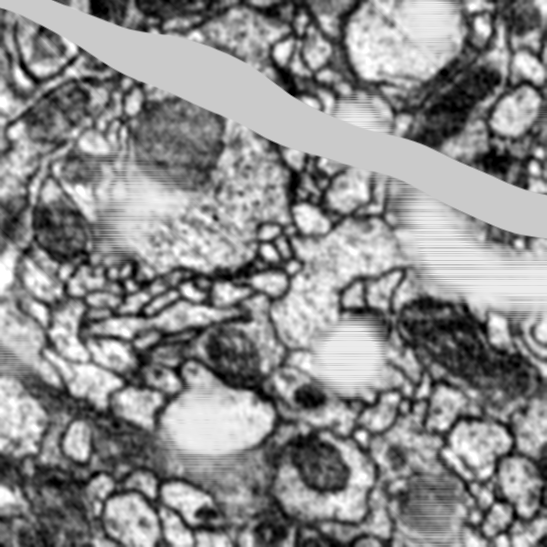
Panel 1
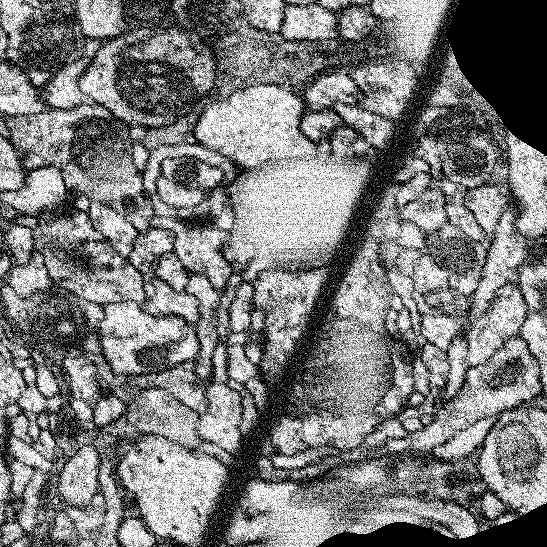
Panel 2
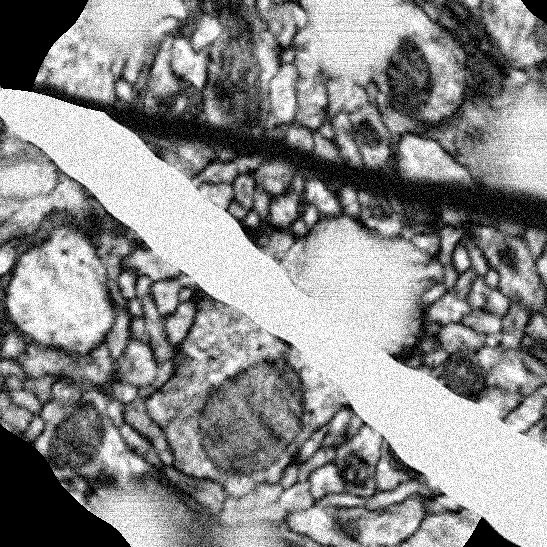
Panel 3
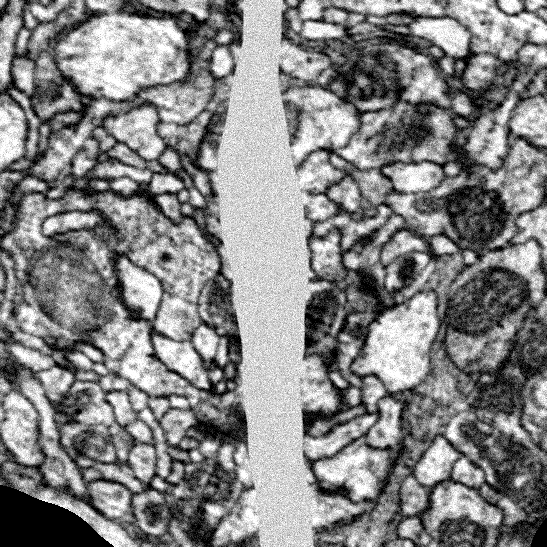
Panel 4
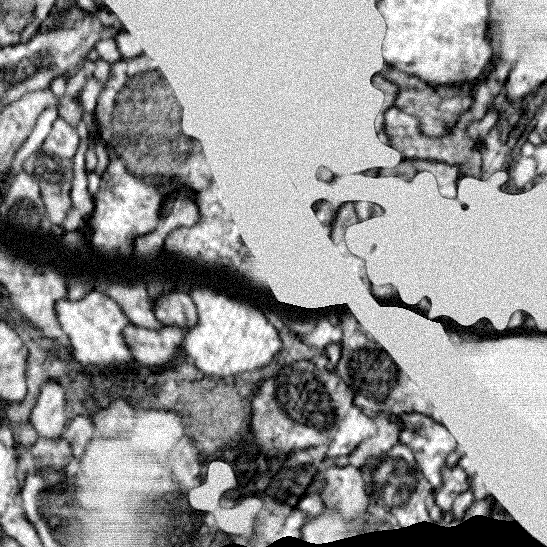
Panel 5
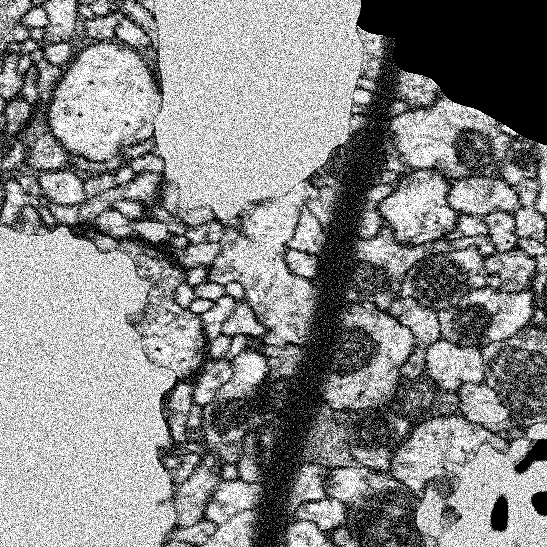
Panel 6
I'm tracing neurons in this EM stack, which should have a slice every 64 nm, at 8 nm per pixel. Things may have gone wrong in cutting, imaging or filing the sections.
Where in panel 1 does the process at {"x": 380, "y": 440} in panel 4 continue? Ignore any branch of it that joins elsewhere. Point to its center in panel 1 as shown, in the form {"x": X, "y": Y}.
{"x": 139, "y": 407}

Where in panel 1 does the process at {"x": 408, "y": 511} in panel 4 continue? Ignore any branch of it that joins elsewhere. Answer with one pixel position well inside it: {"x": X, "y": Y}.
{"x": 145, "y": 481}

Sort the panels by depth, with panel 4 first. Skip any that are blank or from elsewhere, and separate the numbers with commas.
4, 2, 5, 3, 6, 1

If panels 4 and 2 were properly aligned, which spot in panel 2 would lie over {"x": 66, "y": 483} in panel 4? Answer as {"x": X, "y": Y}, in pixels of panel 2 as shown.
{"x": 509, "y": 256}

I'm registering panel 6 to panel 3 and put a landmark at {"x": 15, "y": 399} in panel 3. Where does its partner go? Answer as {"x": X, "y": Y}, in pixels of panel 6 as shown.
{"x": 6, "y": 72}

